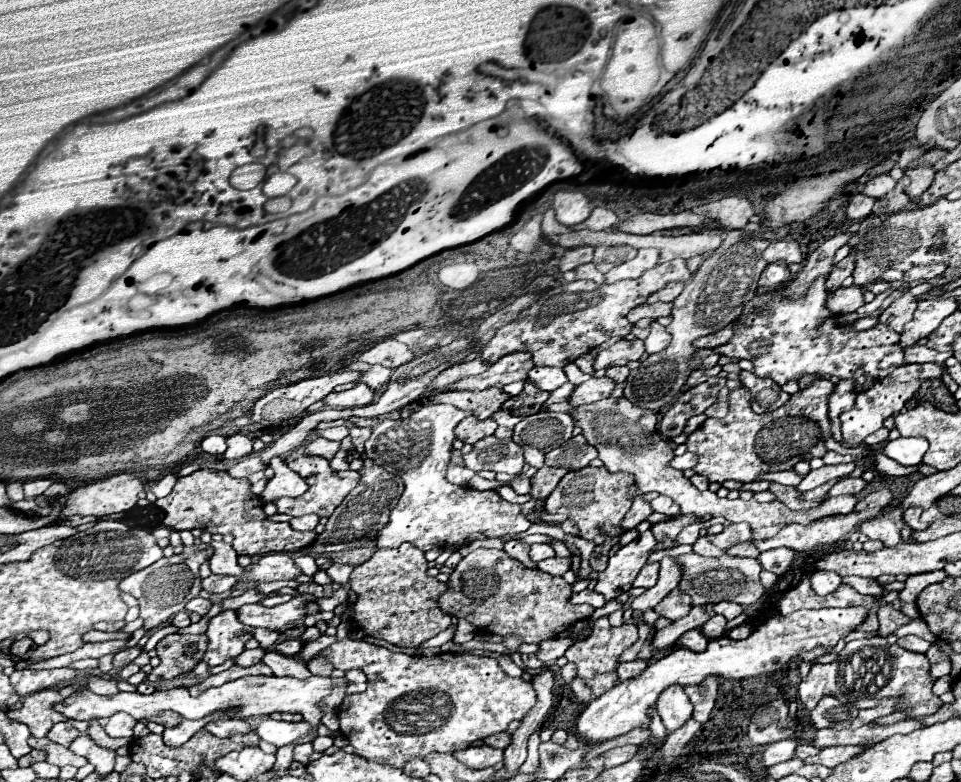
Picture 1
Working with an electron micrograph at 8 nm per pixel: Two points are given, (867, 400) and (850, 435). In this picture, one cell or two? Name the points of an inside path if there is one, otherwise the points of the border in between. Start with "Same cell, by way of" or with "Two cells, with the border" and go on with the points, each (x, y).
Same cell, by way of (859, 420)

